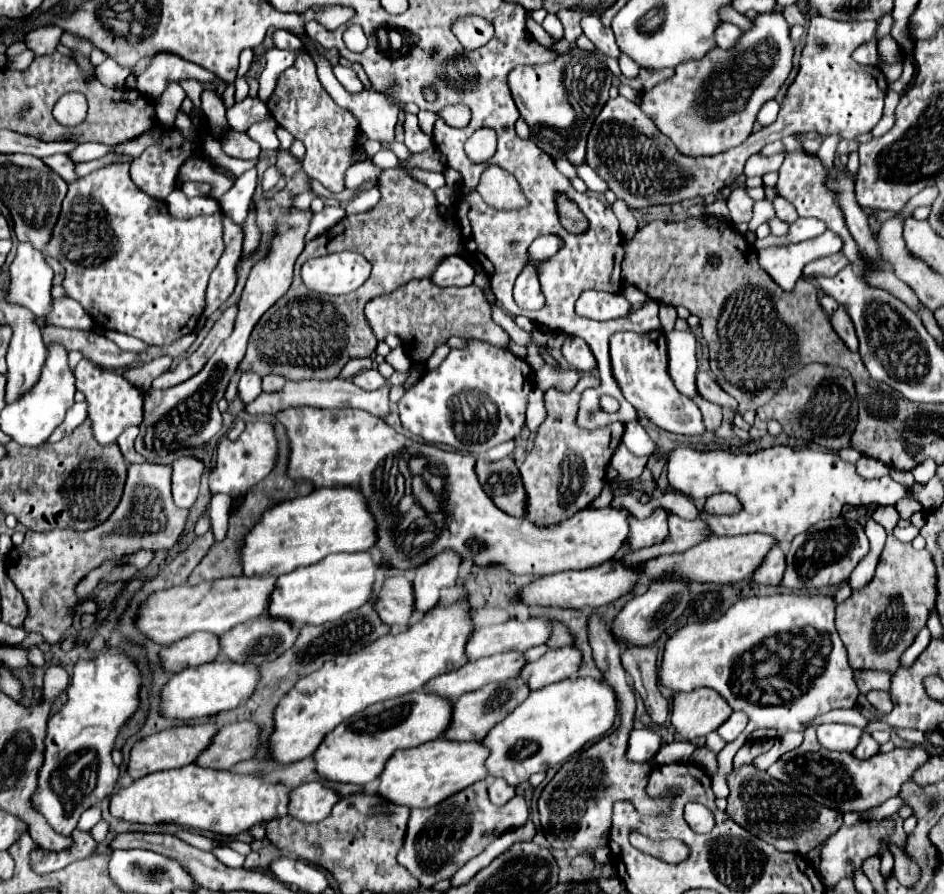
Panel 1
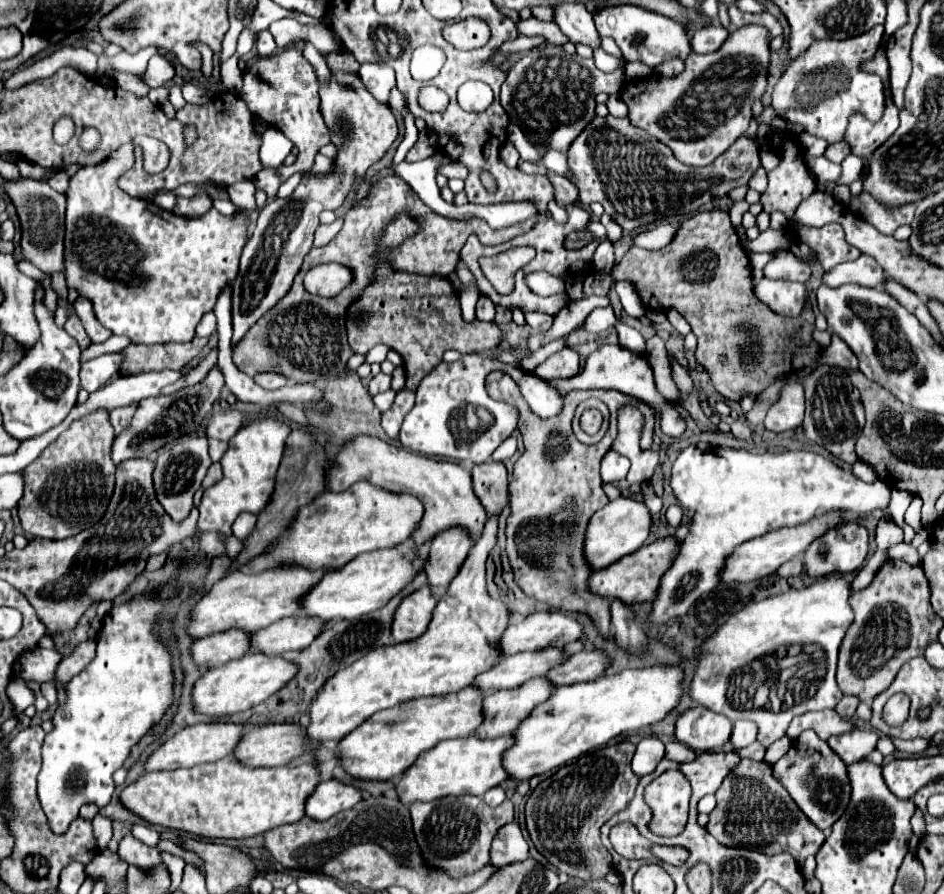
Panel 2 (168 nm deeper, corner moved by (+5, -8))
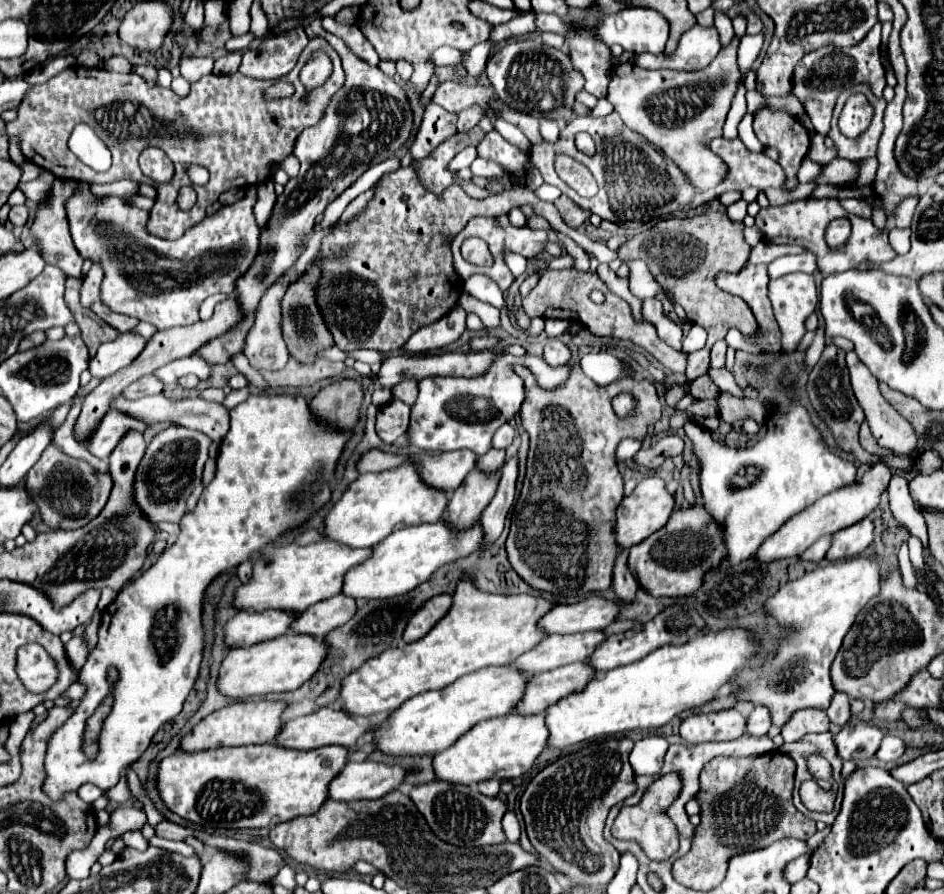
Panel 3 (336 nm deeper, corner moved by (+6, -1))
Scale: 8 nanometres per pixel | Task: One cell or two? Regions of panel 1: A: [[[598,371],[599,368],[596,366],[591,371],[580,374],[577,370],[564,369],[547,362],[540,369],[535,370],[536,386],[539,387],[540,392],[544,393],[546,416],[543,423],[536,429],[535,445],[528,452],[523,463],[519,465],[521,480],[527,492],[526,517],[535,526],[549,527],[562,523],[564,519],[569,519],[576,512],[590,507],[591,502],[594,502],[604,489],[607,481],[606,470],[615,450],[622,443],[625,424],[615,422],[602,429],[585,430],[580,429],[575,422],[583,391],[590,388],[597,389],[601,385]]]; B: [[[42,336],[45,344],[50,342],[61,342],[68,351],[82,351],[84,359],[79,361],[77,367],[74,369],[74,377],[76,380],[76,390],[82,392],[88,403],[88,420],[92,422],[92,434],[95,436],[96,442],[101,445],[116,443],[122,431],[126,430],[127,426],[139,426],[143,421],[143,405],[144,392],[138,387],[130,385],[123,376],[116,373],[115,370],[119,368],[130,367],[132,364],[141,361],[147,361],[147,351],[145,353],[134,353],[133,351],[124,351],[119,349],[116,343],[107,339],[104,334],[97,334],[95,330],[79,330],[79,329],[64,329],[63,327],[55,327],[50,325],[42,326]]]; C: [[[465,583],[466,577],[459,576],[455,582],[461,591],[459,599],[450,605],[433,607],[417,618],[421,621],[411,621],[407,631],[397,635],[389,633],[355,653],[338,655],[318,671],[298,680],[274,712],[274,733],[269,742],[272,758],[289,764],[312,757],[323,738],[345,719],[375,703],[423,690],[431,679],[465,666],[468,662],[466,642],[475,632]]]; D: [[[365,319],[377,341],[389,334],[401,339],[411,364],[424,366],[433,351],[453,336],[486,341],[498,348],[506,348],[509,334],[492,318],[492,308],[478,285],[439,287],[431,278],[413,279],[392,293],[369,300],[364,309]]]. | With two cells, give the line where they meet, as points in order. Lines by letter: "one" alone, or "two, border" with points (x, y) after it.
A: two, border (580, 374), (572, 389), (566, 392), (550, 389), (544, 393)
B: two, border (84, 358), (89, 358), (100, 366), (114, 370)
C: one
D: one

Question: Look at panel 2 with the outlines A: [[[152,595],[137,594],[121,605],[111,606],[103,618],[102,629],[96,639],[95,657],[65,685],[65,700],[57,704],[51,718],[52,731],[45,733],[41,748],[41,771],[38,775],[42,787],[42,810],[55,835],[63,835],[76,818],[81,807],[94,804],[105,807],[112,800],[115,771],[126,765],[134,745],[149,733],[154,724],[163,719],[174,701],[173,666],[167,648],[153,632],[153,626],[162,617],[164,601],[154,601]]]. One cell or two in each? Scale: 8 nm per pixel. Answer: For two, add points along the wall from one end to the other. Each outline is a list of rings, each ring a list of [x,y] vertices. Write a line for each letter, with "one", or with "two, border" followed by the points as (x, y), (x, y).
A: one

